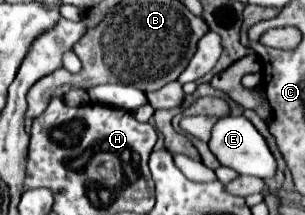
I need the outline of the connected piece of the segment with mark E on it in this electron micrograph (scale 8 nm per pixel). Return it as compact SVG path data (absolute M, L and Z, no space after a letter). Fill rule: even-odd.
M226 116L220 118L214 128L212 128L212 138L208 142L212 154L220 160L222 166L228 166L232 170L236 170L238 174L246 174L246 176L256 176L256 178L272 178L276 176L278 164L276 158L272 156L264 136L254 128L254 124L244 118L244 116Z

